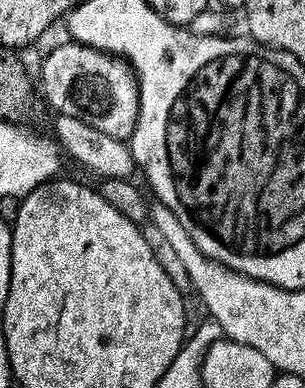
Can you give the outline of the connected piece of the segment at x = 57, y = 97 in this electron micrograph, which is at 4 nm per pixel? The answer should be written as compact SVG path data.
M67 42L58 44L49 55L43 56L38 76L39 90L40 87L44 90L55 114L78 117L84 124L93 125L94 129L107 136L121 141L129 140L137 124L137 109L140 106L140 85L136 81L136 72L123 58L99 51L96 47L88 47L85 43Z

